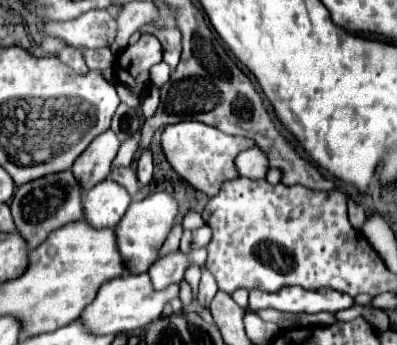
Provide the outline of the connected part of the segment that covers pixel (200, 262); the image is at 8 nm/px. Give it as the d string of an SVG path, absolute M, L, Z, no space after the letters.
M199 248L199 250L193 250L189 254L173 252L173 254L167 254L167 256L159 258L149 268L149 276L151 276L151 282L153 282L155 290L163 290L169 284L179 282L189 266L195 264L195 266L203 268L205 262L207 262L207 248Z

